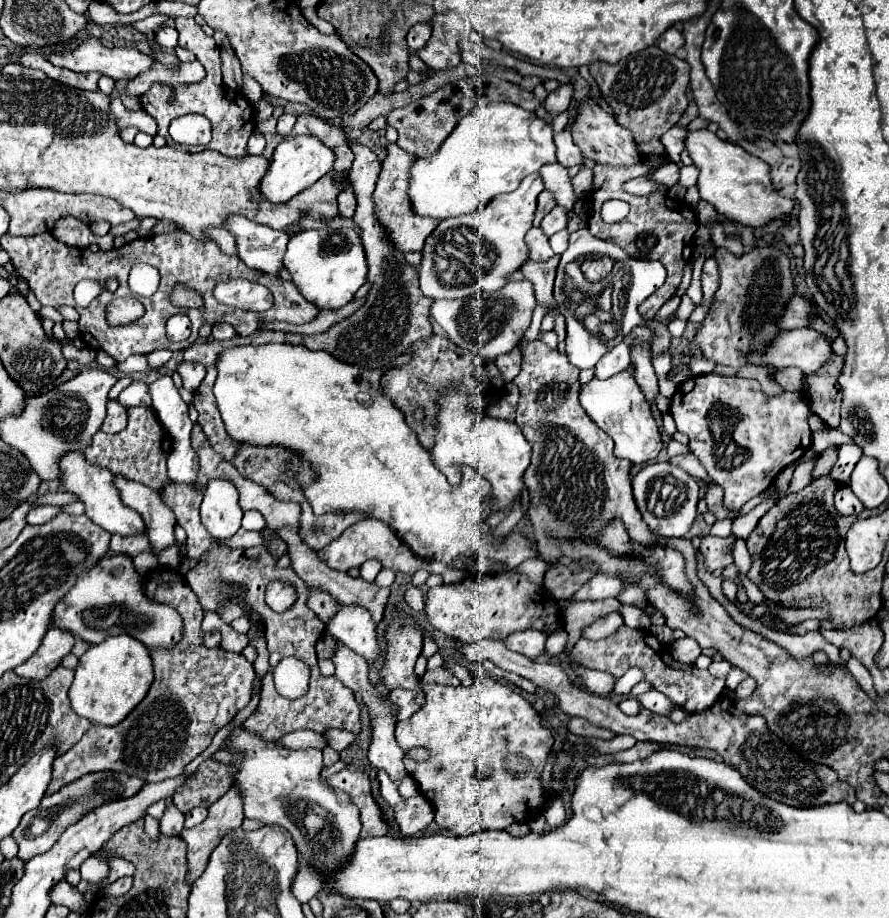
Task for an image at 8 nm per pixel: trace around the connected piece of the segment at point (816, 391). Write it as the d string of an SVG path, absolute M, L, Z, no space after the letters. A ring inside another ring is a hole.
M831 355L829 361L815 373L803 377L801 393L811 405L811 411L819 415L831 429L839 427L841 391L837 387L837 375L841 373L843 357Z

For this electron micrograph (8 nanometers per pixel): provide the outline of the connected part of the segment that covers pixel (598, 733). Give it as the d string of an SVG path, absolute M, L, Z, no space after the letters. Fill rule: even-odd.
M571 719L569 721L569 733L573 735L579 735L579 737L597 737L597 739L613 739L615 733L613 731L607 731L603 727L597 727L585 719Z

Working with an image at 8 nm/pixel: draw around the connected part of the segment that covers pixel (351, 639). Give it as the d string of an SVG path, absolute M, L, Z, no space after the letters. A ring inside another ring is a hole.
M343 605L339 615L335 615L327 625L327 633L337 637L357 655L361 655L369 665L373 665L379 659L381 647L377 641L375 623L373 619L369 619L367 611Z

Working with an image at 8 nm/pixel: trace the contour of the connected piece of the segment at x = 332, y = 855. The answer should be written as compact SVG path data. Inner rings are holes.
M243 723L235 725L225 741L229 741L225 743L225 749L245 753L243 757L235 757L235 763L231 763L237 769L233 783L243 797L245 819L259 819L265 825L279 825L287 829L301 857L321 871L331 871L337 869L339 863L345 863L343 859L353 853L355 841L359 839L359 811L343 791L329 787L329 783L321 777L324 767L322 751L285 749L275 741L265 741L257 733L247 731ZM307 811L317 811L317 815L325 819L325 825L315 833L309 833L303 827Z

